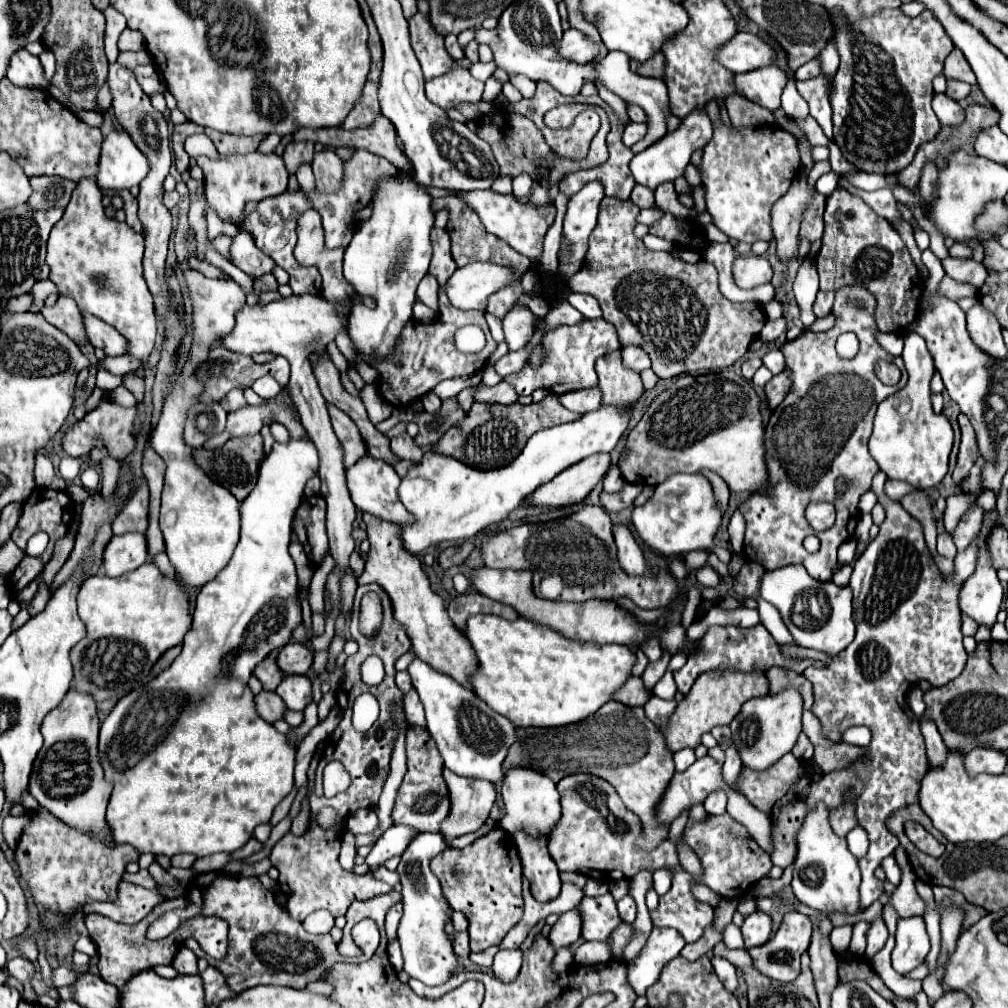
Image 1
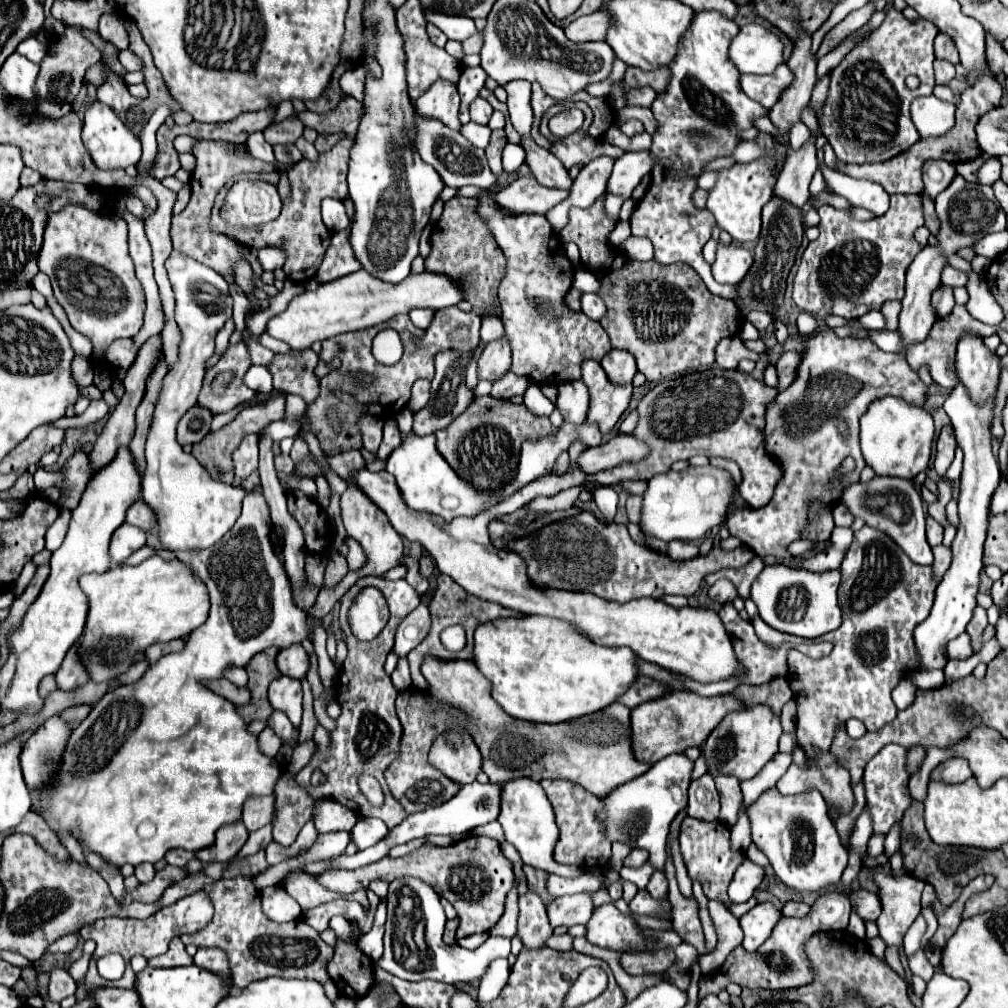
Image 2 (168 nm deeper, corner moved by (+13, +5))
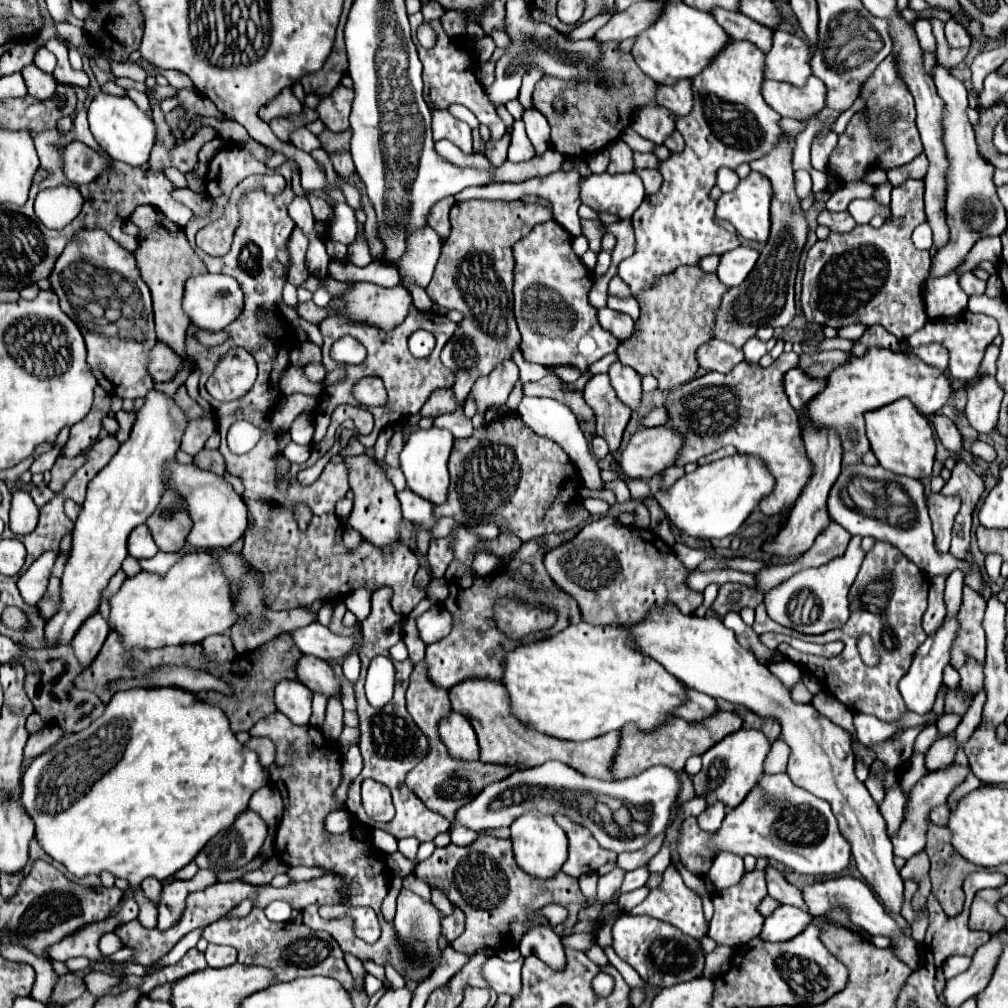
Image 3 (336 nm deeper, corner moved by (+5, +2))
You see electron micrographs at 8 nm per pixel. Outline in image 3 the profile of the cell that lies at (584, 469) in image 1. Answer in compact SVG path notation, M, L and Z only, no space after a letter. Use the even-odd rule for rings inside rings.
M663 427L639 429L633 433L631 441L617 461L619 471L627 479L649 479L659 475L675 463L675 453L679 453L679 433Z

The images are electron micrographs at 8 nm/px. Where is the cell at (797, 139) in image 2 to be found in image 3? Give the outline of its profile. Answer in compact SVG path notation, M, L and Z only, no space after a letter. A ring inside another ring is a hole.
M805 170L795 171L795 190L797 196L802 201L812 192L812 179Z

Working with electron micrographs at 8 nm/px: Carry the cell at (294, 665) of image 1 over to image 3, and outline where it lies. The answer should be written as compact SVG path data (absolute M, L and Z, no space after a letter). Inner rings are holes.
M303 655L297 663L297 677L311 691L319 691L329 697L339 695L339 681L335 679L331 665L323 659L317 659L313 655Z

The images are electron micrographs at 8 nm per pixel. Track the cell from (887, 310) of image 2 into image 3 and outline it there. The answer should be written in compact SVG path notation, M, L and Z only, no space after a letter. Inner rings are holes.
M873 325L867 329L859 341L855 341L851 352L857 357L862 357L869 347L885 347L885 349L897 351L899 339L891 335L887 329L883 329L881 325Z

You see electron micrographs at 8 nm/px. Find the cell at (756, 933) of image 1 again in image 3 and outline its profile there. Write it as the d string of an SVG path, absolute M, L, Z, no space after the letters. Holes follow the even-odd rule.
M779 905L765 919L759 937L763 937L763 941L787 941L789 937L799 935L805 929L807 921L811 921L809 913L791 905Z

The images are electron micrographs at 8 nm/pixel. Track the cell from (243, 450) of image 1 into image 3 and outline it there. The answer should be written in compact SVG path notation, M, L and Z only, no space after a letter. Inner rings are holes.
M207 447L201 449L201 451L195 455L193 463L195 463L197 467L207 469L207 471L213 471L213 473L217 473L217 475L225 475L225 473L227 473L225 459L223 459L223 455L219 453L219 449L207 449Z

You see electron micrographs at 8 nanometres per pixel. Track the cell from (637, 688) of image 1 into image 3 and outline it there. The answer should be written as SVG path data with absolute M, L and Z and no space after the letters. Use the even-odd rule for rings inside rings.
M687 689L687 701L683 701L683 705L675 707L675 717L683 717L685 721L701 721L705 717L709 717L711 713L715 713L717 705L715 699L711 699L709 695L703 695L695 689Z

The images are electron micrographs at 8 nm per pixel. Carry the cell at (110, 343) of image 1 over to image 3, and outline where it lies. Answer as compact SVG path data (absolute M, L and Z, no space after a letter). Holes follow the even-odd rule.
M157 343L149 353L147 371L153 377L153 381L169 381L177 375L177 371L183 367L183 363L185 361L179 361L179 357L175 357L175 353L171 353L171 349L167 349L167 345Z

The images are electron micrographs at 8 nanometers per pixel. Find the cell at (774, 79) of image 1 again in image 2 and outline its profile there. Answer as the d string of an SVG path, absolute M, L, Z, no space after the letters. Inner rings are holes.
M781 64L773 74L765 74L765 76L741 74L743 92L751 100L759 102L761 106L765 106L769 110L779 100L779 94L783 94L783 90L787 86L791 86L791 82L793 82L793 74L785 64Z

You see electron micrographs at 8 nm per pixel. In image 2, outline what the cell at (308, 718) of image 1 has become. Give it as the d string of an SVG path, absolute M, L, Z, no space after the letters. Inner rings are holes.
M269 726L257 736L257 742L259 742L259 750L261 750L265 756L271 756L271 758L275 758L277 752L279 752L279 748L283 746L281 738L279 738Z

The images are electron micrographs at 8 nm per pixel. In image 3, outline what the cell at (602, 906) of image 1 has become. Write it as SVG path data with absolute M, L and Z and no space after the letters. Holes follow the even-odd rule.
M619 915L613 923L613 949L615 953L629 963L645 981L665 989L681 981L691 981L703 975L705 953L699 947L699 941L681 933L677 927L663 923L655 917L635 917L635 915Z

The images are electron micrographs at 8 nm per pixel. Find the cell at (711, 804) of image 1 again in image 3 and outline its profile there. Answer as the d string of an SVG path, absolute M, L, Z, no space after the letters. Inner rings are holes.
M715 801L713 805L709 805L709 807L697 817L699 827L705 829L705 831L717 831L717 829L721 827L723 819L725 819L725 805L723 805L721 801Z

